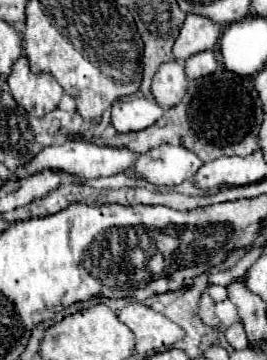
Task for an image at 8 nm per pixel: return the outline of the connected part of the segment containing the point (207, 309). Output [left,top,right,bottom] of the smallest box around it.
[200,292,220,326]

